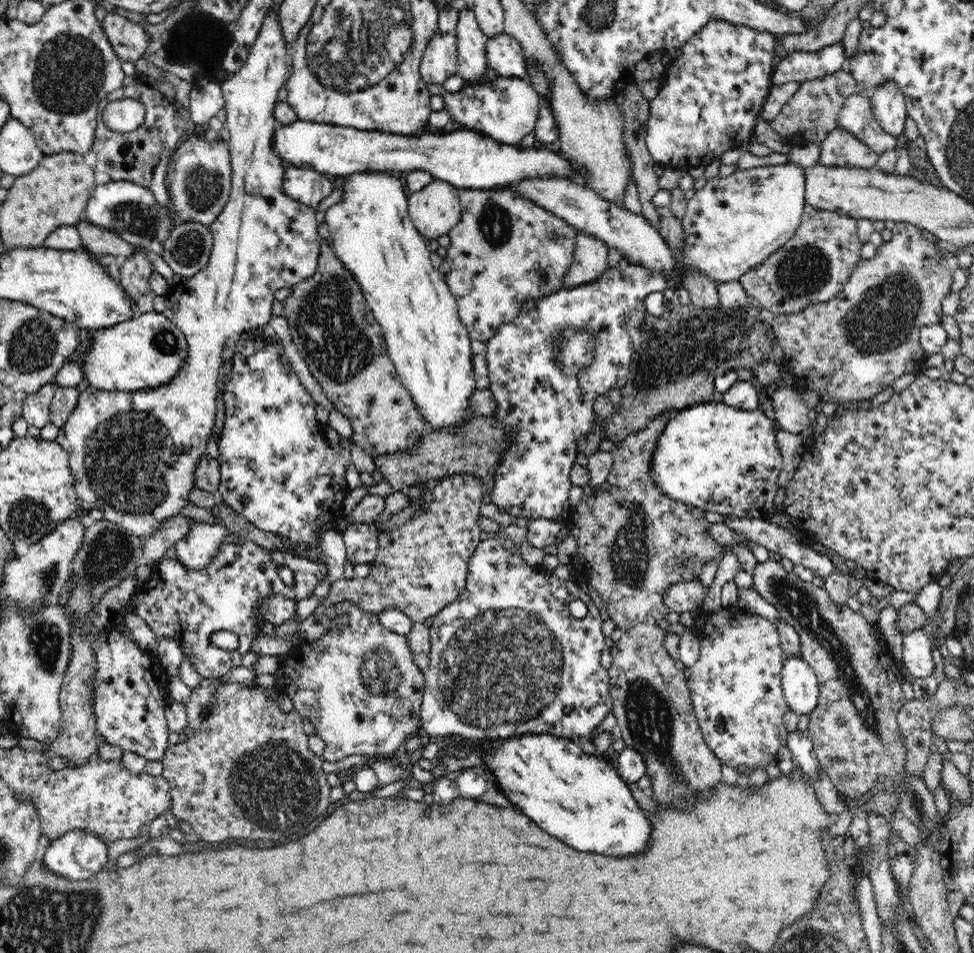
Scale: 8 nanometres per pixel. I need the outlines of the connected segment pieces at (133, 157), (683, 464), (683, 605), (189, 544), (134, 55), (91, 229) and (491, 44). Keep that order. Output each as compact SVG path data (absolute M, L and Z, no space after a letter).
M144 74L126 75L120 88L110 92L100 107L105 103L132 98L144 103L144 124L132 132L117 132L104 125L102 115L97 116L95 139L92 151L96 154L96 168L110 176L110 181L130 181L144 185L154 195L155 204L170 203L170 195L166 189L166 170L178 140L185 135L191 116L182 104L176 101L173 86L161 80L156 81Z
M713 401L690 405L673 413L673 416L668 420L668 426L664 428L664 434L658 438L656 450L654 450L652 458L650 458L650 465L652 465L650 475L652 475L652 481L654 481L668 497L683 502L684 504L692 505L697 509L708 512L718 512L718 514L722 515L731 514L736 518L768 518L768 516L776 512L776 504L774 503L774 496L776 496L777 491L776 481L778 480L780 470L782 470L782 454L780 453L780 449L778 449L778 443L776 443L777 430L776 422L766 417L761 409L747 411L727 406L724 402L714 403Z
M683 580L678 584L668 586L666 594L662 596L662 601L670 611L690 612L702 605L704 598L708 596L708 589L709 587L704 587L699 580L690 582Z
M192 519L190 535L175 544L177 559L188 570L204 570L220 546L226 545L224 539L229 533L220 523L201 523Z
M111 9L101 22L101 27L114 53L124 62L134 63L140 59L150 43L150 34L144 23L140 25Z
M81 218L76 227L81 236L81 244L94 255L112 255L116 265L121 269L121 264L126 258L133 256L137 246L126 242L110 229L96 226Z
M505 32L486 40L486 61L499 76L521 78L530 84L530 77L524 65L525 55L521 44Z

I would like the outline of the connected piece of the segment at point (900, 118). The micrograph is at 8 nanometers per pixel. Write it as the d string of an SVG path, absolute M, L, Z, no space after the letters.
M884 81L874 87L874 94L869 101L872 113L884 131L902 140L908 114L900 87L894 81Z

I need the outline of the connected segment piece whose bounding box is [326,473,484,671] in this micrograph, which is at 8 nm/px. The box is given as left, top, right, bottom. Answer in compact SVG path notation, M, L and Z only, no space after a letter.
M454 473L442 479L440 486L436 485L436 494L444 494L444 501L433 500L429 511L417 517L412 516L405 524L400 525L391 533L380 532L377 540L377 555L371 563L367 563L369 575L363 579L354 576L353 579L345 579L342 576L336 582L332 582L328 600L331 604L350 601L358 608L368 608L368 612L380 612L380 608L394 608L404 612L412 619L412 630L406 634L408 645L412 649L414 663L421 671L428 668L430 662L430 635L429 628L424 625L424 620L433 617L452 601L458 600L459 594L466 586L466 574L468 562L476 550L478 543L482 541L480 535L482 528L478 525L480 518L480 505L484 493L483 479L471 473Z

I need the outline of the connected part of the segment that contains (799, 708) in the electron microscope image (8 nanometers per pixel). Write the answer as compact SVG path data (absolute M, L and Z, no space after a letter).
M792 655L783 659L781 687L788 710L809 714L816 708L819 699L819 684L808 661L801 655Z

